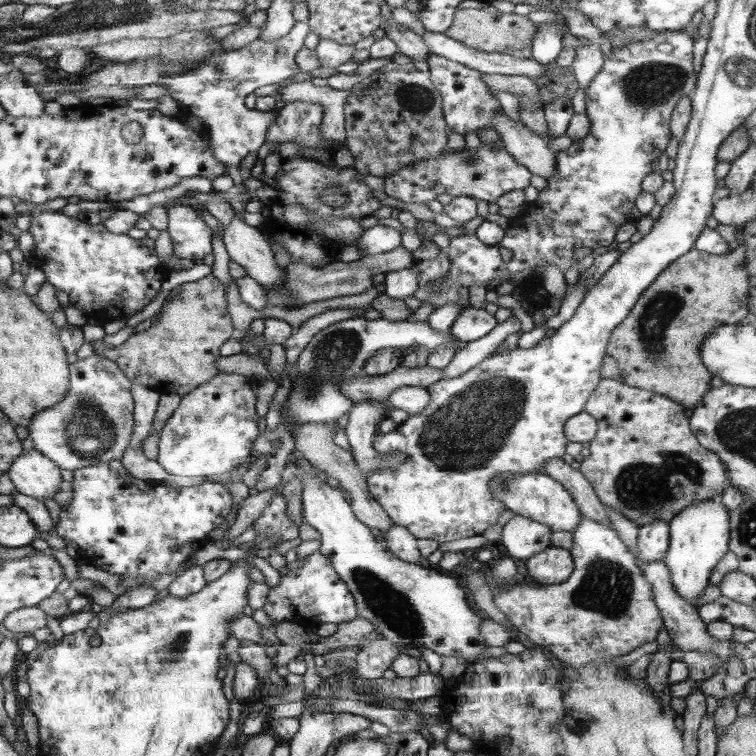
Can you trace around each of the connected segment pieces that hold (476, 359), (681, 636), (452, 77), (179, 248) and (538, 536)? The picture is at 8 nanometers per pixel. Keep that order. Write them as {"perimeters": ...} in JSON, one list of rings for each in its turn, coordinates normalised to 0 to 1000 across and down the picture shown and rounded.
{"perimeters":[[[[680,417],[667,426],[659,427],[643,444],[632,450],[615,454],[601,470],[601,474],[587,488],[585,501],[603,500],[611,493],[619,492],[643,472],[647,472],[656,458],[668,450],[675,442],[688,439],[688,426]]],[[[845,741],[845,743],[845,750],[851,754],[851,759],[856,763],[857,770],[861,770],[862,780],[866,784],[866,796],[877,813],[878,829],[885,841],[890,844],[893,854],[899,861],[943,862],[952,876],[960,876],[970,866],[970,848],[950,848],[937,836],[935,825],[926,817],[926,807],[917,803],[892,780],[885,754],[878,742],[853,743],[852,741]]],[[[577,71],[565,75],[563,82],[569,89],[570,107],[583,124],[586,155],[595,172],[614,180],[618,175],[630,175],[636,169],[652,169],[655,151],[667,148],[660,131],[655,130],[655,124],[649,124],[651,116],[638,107],[634,94]]],[[[243,265],[228,266],[220,275],[224,288],[221,306],[229,320],[229,336],[243,344],[257,345],[263,344],[263,341],[269,343],[270,339],[275,339],[275,336],[280,333],[278,315],[280,315],[282,307],[278,307],[278,302],[272,299],[272,294],[267,294],[267,291],[262,288],[262,283],[251,275],[251,267]]],[[[681,681],[665,697],[663,717],[672,735],[693,742],[729,725],[731,705],[722,692]]]]}

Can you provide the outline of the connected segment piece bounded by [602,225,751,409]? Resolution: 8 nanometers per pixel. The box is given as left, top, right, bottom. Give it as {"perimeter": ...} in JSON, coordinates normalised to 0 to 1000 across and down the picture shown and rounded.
{"perimeter":[[[983,299],[974,308],[976,327],[963,336],[937,336],[915,329],[884,351],[856,381],[840,402],[836,413],[808,442],[798,478],[796,501],[815,501],[831,511],[847,512],[917,541],[940,516],[939,503],[944,495],[930,479],[930,450],[951,431],[974,429],[992,415],[992,361],[987,353],[987,325],[983,319]]]}

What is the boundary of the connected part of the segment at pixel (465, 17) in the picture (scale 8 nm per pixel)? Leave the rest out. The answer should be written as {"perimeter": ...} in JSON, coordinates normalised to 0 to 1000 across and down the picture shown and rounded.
{"perimeter":[[[648,7],[642,12],[603,12],[599,30],[586,44],[598,53],[636,69],[704,78],[705,45],[710,36],[712,33],[701,28],[698,21],[664,16]]]}

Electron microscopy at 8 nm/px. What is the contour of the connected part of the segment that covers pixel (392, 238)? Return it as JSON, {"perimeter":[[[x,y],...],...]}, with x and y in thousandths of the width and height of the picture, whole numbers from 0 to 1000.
{"perimeter":[[[509,298],[481,303],[471,319],[480,340],[508,336],[530,324],[530,307]]]}

